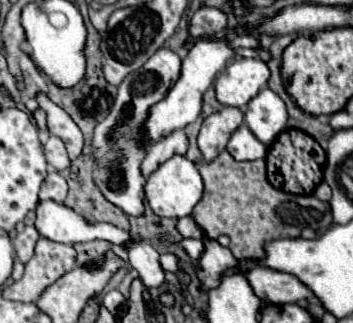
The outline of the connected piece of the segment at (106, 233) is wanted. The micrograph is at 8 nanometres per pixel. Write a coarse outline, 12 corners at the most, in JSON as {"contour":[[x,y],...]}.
{"contour":[[56,201],[36,209],[38,233],[58,243],[106,239],[126,245],[130,233],[90,225]]}

